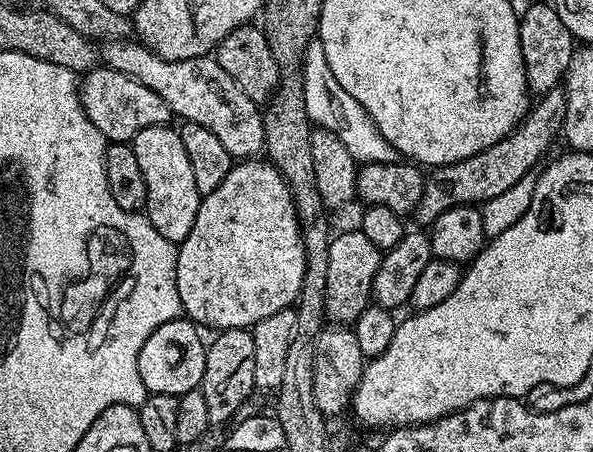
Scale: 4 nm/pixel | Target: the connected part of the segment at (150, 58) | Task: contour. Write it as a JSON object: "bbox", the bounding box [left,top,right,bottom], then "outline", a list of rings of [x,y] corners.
{"bbox":[103,39,265,159],"outline":[[[122,39],[104,42],[103,61],[108,68],[143,83],[143,87],[151,87],[167,103],[174,118],[207,127],[235,159],[253,159],[264,150],[265,119],[258,102],[247,99],[239,83],[212,56],[168,61],[152,53],[140,40]]]}

